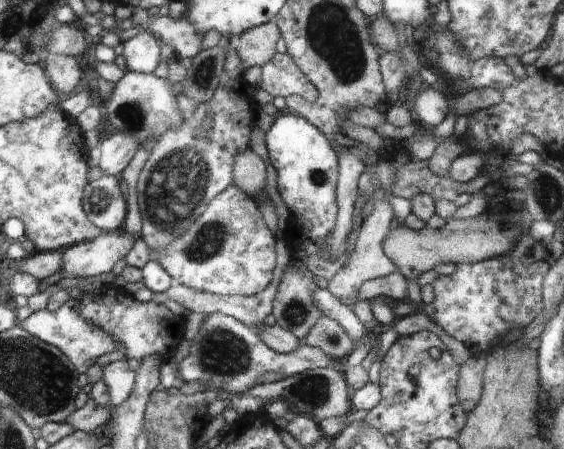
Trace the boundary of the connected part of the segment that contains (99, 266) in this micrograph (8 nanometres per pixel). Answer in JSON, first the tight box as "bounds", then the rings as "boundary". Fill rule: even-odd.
{"bounds":[60,229,135,278],"boundary":[[[121,229],[101,232],[91,241],[68,247],[60,271],[62,278],[95,277],[110,272],[119,259],[127,255],[135,242]]]}

